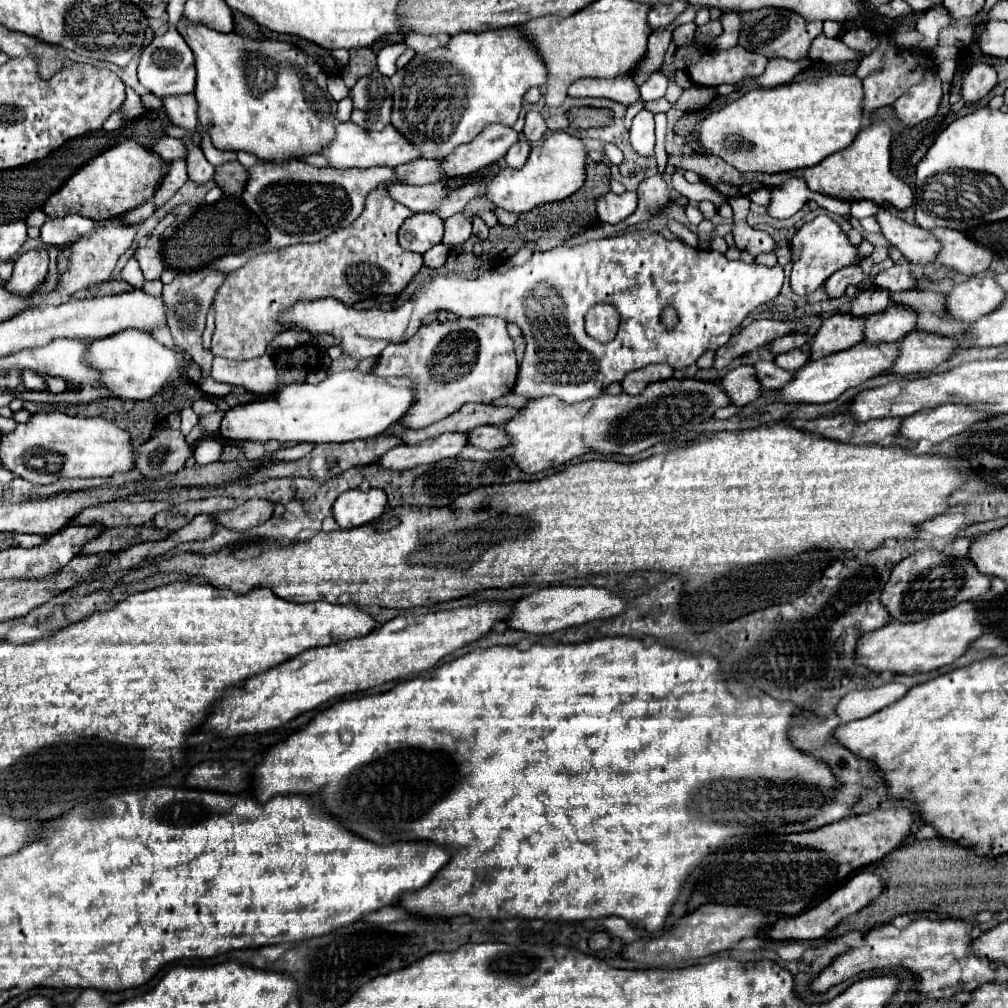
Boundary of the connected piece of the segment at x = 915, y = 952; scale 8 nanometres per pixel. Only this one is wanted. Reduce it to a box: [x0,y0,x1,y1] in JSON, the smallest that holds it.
[812,918,996,998]

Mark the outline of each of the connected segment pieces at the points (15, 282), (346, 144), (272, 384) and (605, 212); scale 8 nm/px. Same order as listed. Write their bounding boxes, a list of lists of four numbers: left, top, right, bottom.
[[6,250,50,296],[320,122,418,168],[210,354,278,396],[598,192,638,224]]

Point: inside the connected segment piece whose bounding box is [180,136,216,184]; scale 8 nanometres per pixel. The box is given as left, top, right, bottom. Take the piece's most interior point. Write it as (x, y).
(200, 170)

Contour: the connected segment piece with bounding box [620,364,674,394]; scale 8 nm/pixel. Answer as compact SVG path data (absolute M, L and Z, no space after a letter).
M650 364L632 374L628 372L628 376L624 376L620 384L626 394L640 394L648 384L658 382L658 380L668 380L672 374L674 370L668 364Z

